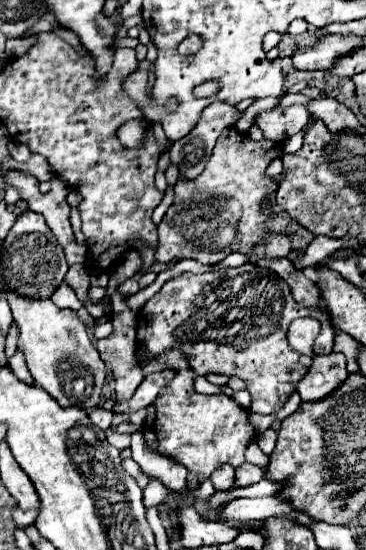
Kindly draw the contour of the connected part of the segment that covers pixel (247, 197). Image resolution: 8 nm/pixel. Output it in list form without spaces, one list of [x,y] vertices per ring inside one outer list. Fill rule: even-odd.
[[[230,133],[218,137],[206,169],[188,183],[188,187],[176,187],[176,201],[166,211],[158,225],[156,261],[174,263],[178,259],[196,259],[204,265],[212,265],[224,259],[232,251],[244,251],[252,241],[260,241],[266,229],[294,233],[292,249],[306,249],[312,241],[312,233],[296,223],[288,213],[276,207],[278,217],[266,221],[260,213],[260,201],[266,193],[276,195],[276,181],[266,179],[264,171],[274,157],[282,157],[282,147],[272,141],[252,141],[246,133]],[[260,233],[260,235],[252,235]]]

